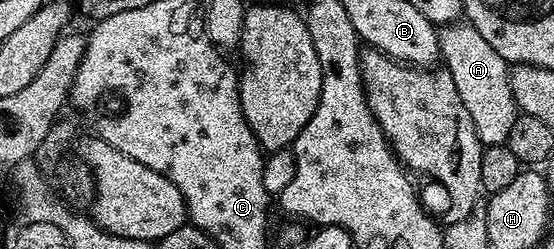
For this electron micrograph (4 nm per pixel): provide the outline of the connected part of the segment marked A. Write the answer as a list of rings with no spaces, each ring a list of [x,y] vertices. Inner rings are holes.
[[[456,22],[444,25],[439,31],[439,49],[445,68],[457,86],[458,94],[473,120],[478,138],[485,146],[502,144],[506,141],[513,122],[519,115],[513,98],[510,69],[489,42],[472,25]]]

